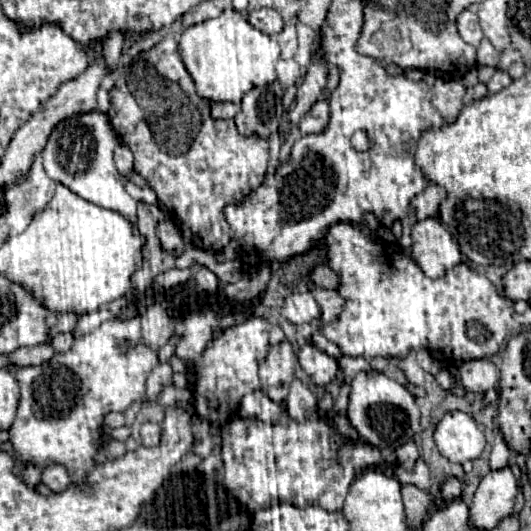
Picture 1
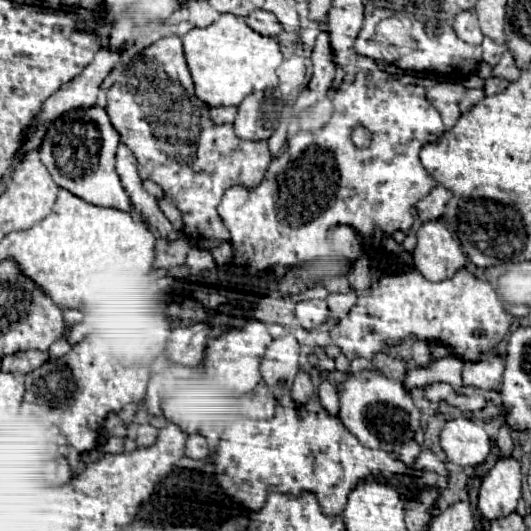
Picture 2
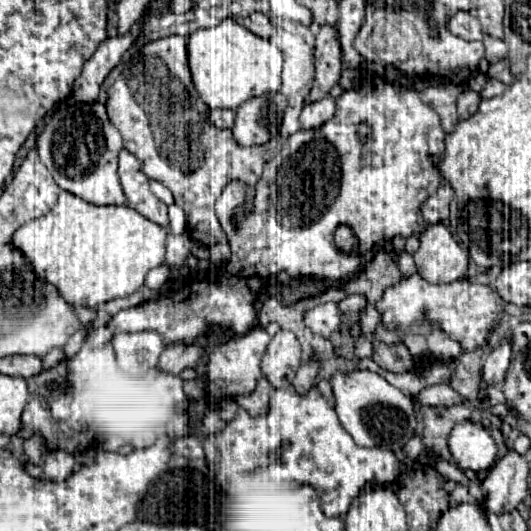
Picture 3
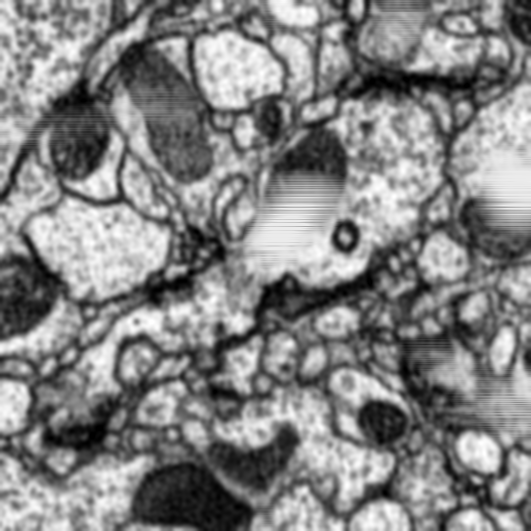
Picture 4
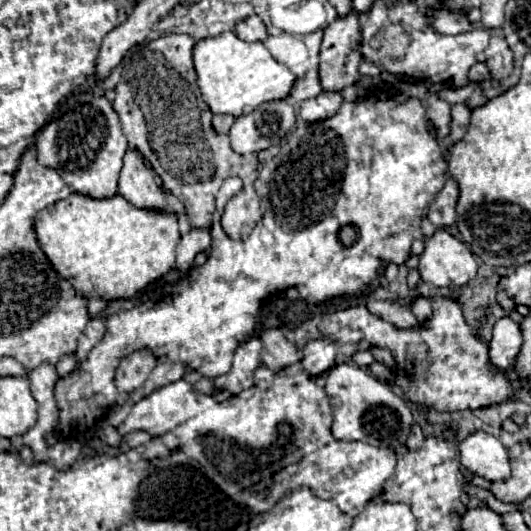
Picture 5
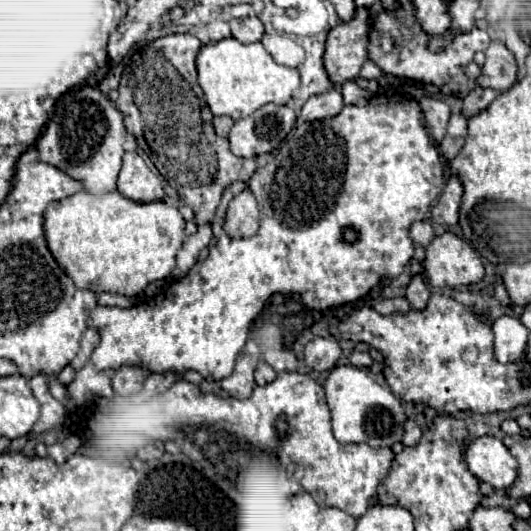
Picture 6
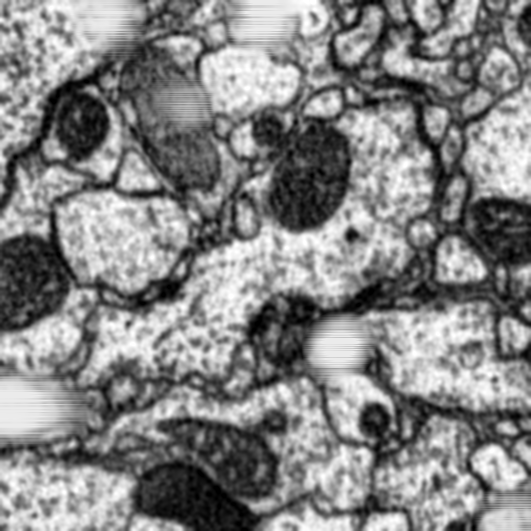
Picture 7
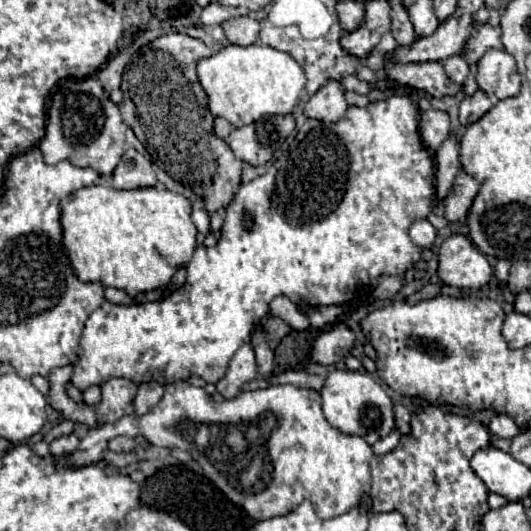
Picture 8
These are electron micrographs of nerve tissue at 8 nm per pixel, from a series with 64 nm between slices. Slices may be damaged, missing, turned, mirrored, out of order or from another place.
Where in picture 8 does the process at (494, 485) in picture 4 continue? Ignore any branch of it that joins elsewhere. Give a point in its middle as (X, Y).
(530, 448)

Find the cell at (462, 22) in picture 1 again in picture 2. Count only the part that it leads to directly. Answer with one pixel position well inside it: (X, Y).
(466, 24)

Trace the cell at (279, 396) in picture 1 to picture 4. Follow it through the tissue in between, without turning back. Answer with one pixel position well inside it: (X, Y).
(281, 361)

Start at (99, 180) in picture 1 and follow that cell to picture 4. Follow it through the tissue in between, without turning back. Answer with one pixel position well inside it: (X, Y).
(83, 148)

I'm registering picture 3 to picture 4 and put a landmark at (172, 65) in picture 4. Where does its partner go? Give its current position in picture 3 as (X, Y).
(172, 65)

